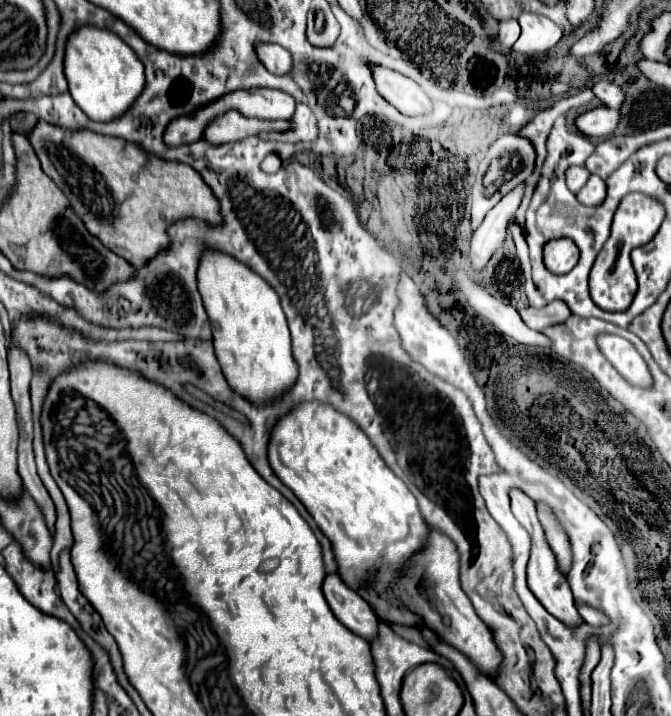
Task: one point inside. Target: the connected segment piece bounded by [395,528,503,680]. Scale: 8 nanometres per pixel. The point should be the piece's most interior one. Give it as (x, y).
(431, 588)

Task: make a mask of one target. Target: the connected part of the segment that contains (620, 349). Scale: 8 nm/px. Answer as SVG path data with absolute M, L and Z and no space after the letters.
M601 334L597 338L597 344L599 344L601 352L607 356L607 360L617 368L617 372L625 376L627 382L631 382L639 388L651 388L653 380L651 380L651 372L649 372L645 360L625 338Z

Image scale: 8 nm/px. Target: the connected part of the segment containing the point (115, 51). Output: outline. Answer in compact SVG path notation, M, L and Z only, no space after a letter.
M83 26L67 40L65 76L71 98L95 122L107 122L115 120L115 116L123 116L145 88L143 64L135 52L113 32L95 26Z

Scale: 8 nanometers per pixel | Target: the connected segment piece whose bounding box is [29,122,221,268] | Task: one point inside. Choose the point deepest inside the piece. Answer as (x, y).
(126, 198)

